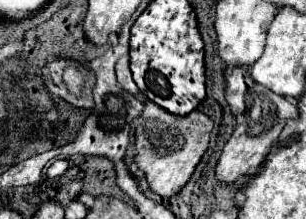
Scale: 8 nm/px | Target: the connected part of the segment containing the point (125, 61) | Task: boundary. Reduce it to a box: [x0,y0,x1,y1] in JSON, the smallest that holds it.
[116,55,138,95]

